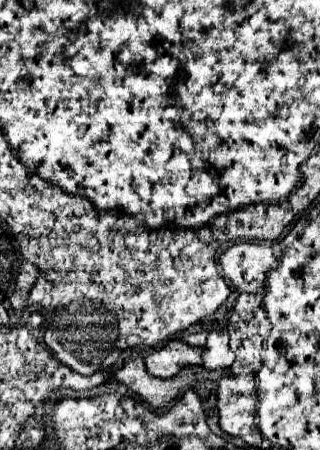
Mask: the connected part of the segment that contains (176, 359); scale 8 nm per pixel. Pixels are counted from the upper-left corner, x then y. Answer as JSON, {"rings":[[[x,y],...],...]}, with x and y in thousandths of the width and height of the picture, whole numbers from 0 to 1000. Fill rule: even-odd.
{"rings":[[[569,753],[525,758],[481,784],[469,784],[450,802],[463,827],[484,838],[538,838],[550,833],[575,811],[631,811],[631,771],[594,771]]]}

